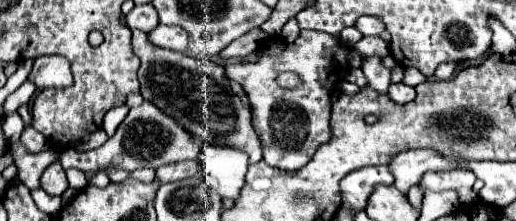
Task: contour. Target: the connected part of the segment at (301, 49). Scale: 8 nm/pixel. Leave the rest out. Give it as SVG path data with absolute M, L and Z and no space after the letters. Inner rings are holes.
M304 29L294 43L286 43L280 37L270 39L262 47L262 57L256 63L230 63L226 75L242 85L252 105L252 125L264 147L264 161L270 167L282 171L302 169L316 149L330 141L330 87L334 87L348 71L348 47L334 35L322 31ZM284 71L292 71L300 77L300 85L294 89L280 87L276 77Z

